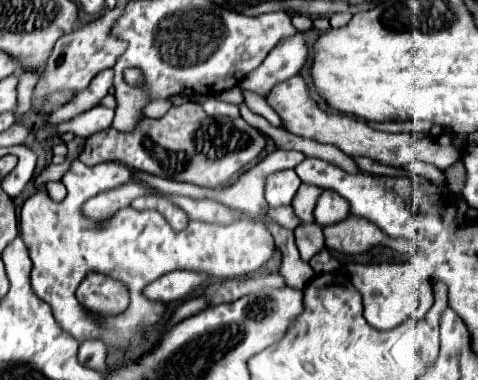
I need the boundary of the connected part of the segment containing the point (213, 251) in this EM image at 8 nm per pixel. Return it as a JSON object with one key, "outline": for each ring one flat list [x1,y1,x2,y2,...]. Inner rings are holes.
{"outline":[[74,159,70,171,62,177,62,183,68,189,68,195,64,201,56,203,48,197,48,193,36,191,32,197,28,197,24,201,22,211,20,211,22,239,28,245,30,259,34,263,32,277,30,277,32,291,52,307,52,313,54,313,54,319,58,321,58,325,66,333,70,333,78,343,88,341,88,339,98,339,106,347,118,349,122,353,128,353,128,351,140,347,144,343,144,333,148,329,152,329,164,315,164,305,160,301,152,301,152,299,144,297,146,283,152,283,160,275,166,275,174,269,202,271,212,275,212,277,222,279,246,277,246,275,258,271,260,267,264,267,276,249,270,231,264,229,260,223,250,223,250,221,234,221,230,225,190,221,184,231,176,233,176,231,172,231,172,227,164,221,164,217,158,211,136,211,132,207,124,207,104,221,90,219,82,213,82,205,90,197,96,197,98,193,104,193,110,189,116,189,116,187,128,183,130,179,132,179,132,175,130,175,130,169,126,165,100,163,100,165,88,167,82,161],[88,273,104,273,104,275,124,283,132,295,130,307,120,315,100,315,100,313,92,313,92,311,84,309,76,299,76,289]]}

